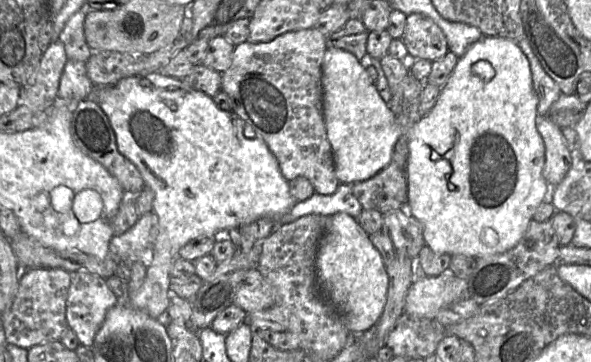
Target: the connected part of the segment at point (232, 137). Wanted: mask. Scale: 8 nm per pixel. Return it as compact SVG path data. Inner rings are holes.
M160 72L150 73L148 75L130 76L120 80L114 85L98 87L96 92L94 92L94 99L89 100L96 102L107 115L116 135L119 152L137 167L144 180L144 185L149 186L154 193L152 211L158 216L159 234L153 249L153 259L148 266L144 283L138 292L129 296L129 304L132 307L145 312L153 319L163 320L164 316L166 316L168 307L171 268L173 263L179 258L180 249L199 236L219 235L231 228L239 228L241 225L254 222L260 218L270 218L275 221L276 219L282 218L296 203L290 194L289 181L282 175L278 161L268 148L267 144L256 134L250 125L243 121L233 111L224 111L218 108L212 97L206 95L202 91L190 87L185 83L184 79L170 77Z

